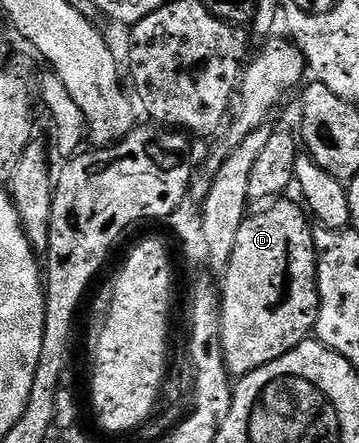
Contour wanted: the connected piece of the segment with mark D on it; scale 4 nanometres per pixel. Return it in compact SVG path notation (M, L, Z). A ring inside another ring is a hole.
M282 197L271 202L259 215L247 214L246 220L240 225L240 233L236 233L236 249L232 249L232 257L224 268L226 280L220 283L220 302L222 305L222 348L224 349L224 361L231 376L241 377L284 357L296 345L300 345L306 339L311 338L314 326L318 320L318 254L314 248L314 233L311 220L307 212L297 202L289 203L289 198Z

